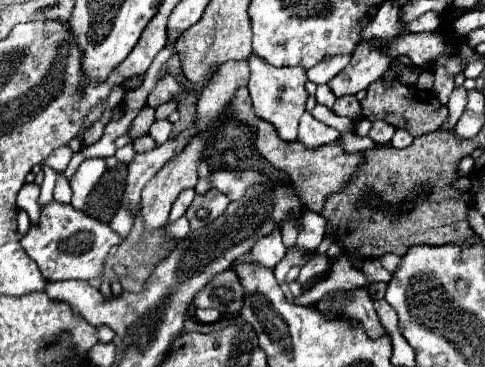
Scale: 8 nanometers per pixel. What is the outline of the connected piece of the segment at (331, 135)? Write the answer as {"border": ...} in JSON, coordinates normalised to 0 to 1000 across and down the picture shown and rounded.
{"border":[[[629,308],[616,335],[616,373],[612,373],[633,406],[654,406],[662,395],[678,395],[699,379],[699,357],[687,346],[654,330],[641,308]]]}

